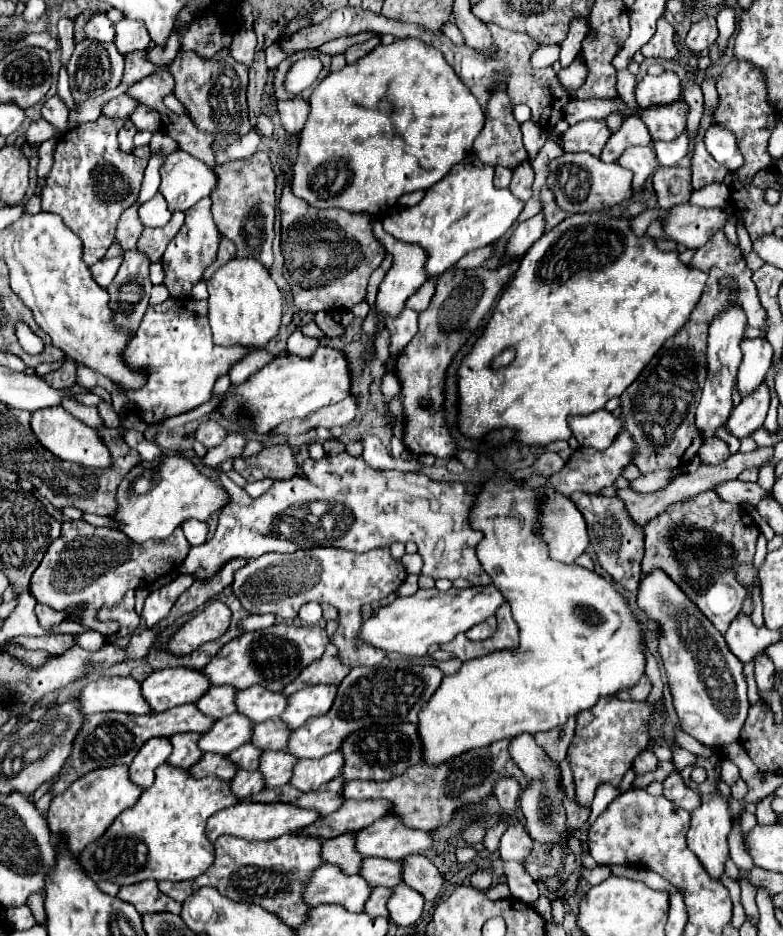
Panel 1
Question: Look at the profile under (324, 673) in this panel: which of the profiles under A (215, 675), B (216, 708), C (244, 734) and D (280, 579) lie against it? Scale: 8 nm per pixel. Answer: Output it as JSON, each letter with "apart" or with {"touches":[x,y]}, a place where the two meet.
{"A":{"touches":[312,661]},"B":"apart","C":"apart","D":{"touches":[338,655]}}

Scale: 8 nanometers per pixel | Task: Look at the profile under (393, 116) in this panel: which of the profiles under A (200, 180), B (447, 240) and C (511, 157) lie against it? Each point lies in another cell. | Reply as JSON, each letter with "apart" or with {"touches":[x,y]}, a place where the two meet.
{"A":"apart","B":{"touches":[449,172]},"C":{"touches":[480,131]}}

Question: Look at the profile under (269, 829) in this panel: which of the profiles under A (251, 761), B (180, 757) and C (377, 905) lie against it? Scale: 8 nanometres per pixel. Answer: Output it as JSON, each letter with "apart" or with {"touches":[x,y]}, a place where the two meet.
{"A":"apart","B":"apart","C":"apart"}

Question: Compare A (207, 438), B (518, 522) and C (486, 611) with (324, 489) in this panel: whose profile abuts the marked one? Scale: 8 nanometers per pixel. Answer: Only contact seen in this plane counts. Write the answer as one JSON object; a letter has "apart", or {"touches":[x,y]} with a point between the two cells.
{"A":"apart","B":{"touches":[480,539]},"C":{"touches":[481,585]}}

